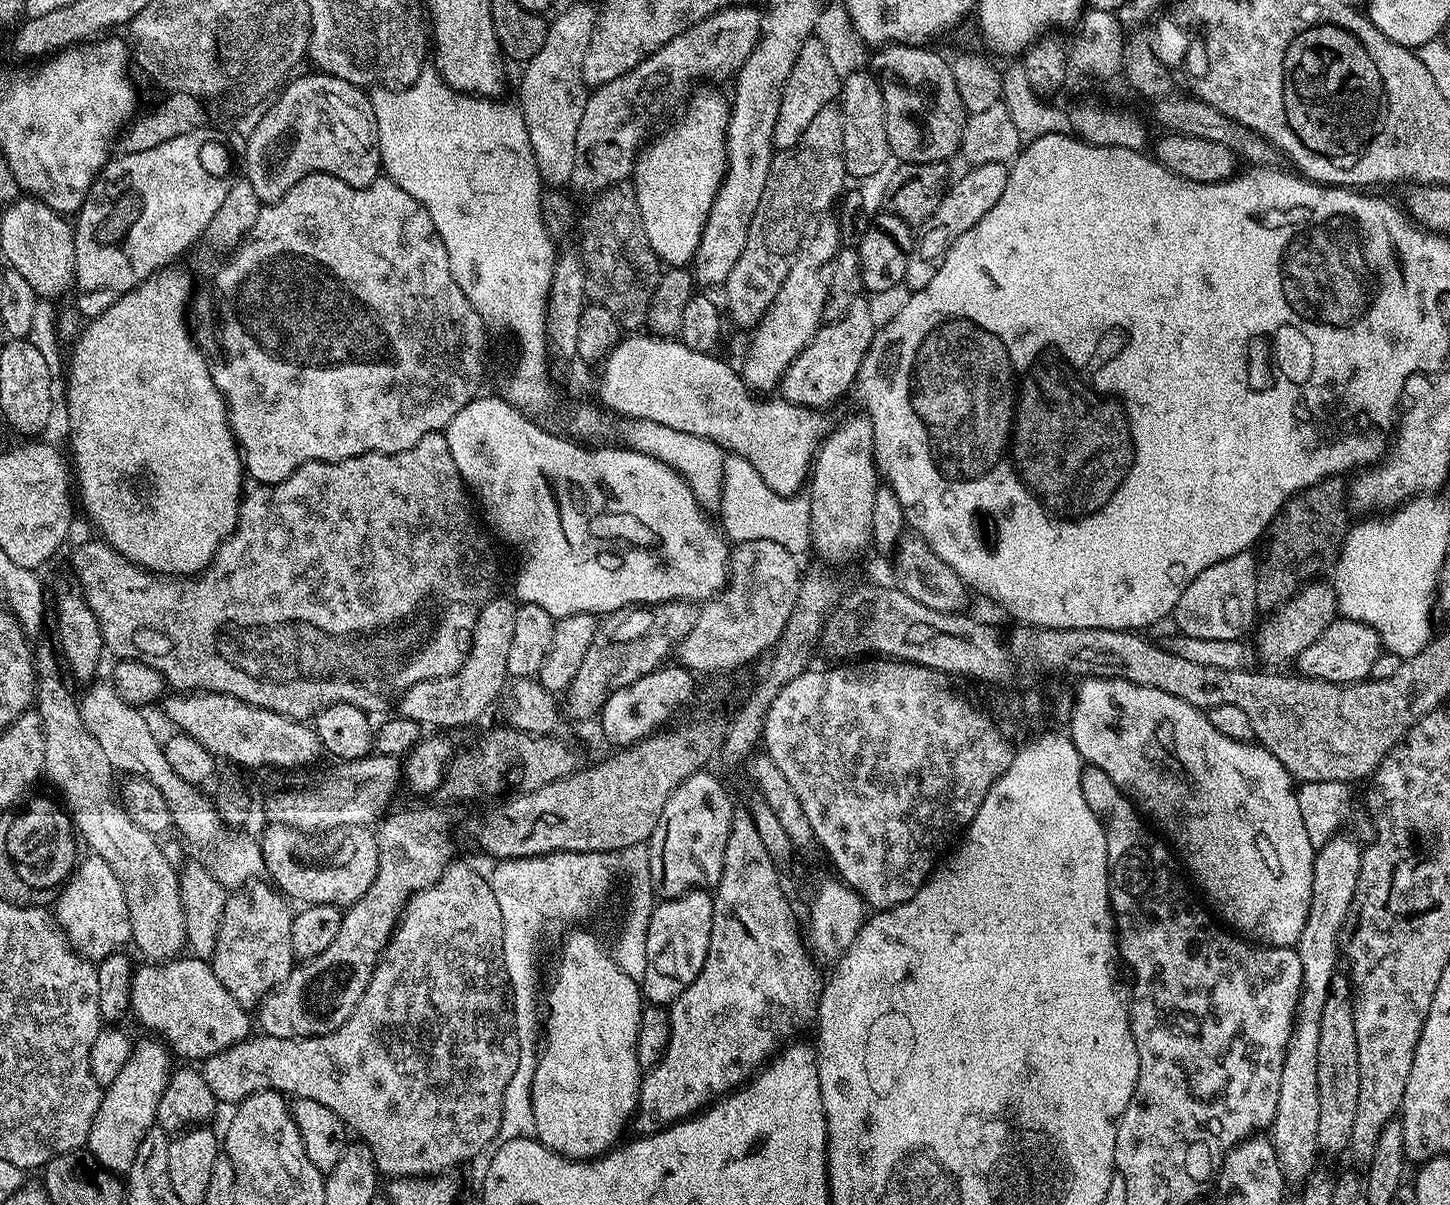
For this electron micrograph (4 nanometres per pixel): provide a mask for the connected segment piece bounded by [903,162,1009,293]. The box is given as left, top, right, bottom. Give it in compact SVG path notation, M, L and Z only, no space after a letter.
M998 162L969 167L968 173L957 184L955 181L947 189L941 201L938 202L938 208L925 221L915 237L912 253L906 262L903 283L903 287L908 288L909 293L922 292L926 286L930 286L934 282L934 274L938 274L942 262L948 259L950 246L956 244L958 238L966 234L966 230L970 230L979 220L987 217L990 206L994 206L994 202L1002 198L1002 190L1006 190L1008 169L1007 163L999 164Z

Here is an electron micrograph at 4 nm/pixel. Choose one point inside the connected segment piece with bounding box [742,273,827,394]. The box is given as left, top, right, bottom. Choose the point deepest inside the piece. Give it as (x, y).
(790, 323)

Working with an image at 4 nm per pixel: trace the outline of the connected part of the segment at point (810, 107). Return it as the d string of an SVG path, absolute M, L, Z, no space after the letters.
M819 38L807 40L794 62L794 70L784 88L782 110L779 111L775 128L775 145L783 150L799 144L814 116L827 109L837 99L841 83L841 77L836 75L827 56L827 46Z

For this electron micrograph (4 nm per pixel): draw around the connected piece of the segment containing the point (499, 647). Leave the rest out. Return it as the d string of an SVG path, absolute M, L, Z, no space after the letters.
M497 594L482 606L478 622L470 633L470 647L467 649L464 665L457 672L437 680L423 680L410 686L398 697L399 715L413 720L432 730L452 730L472 724L488 707L497 703L506 681L509 679L506 654L510 654L510 641L514 634L514 618L518 607L515 599L507 600Z

